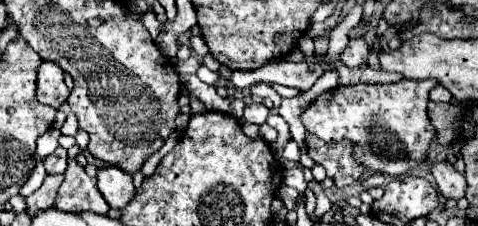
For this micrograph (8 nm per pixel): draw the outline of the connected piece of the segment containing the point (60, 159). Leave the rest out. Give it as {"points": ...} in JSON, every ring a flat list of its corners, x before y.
{"points":[[57,148,51,156,47,156,45,168,47,168,47,174,65,174,65,170,67,170,67,150]]}

